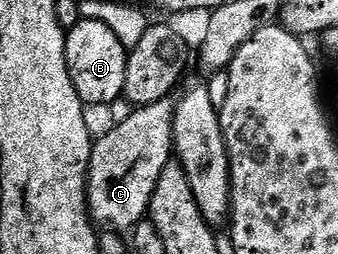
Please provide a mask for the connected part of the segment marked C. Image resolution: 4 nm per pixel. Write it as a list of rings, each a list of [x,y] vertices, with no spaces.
[[[169,100],[136,107],[114,130],[93,142],[86,172],[86,207],[98,227],[129,232],[148,215],[155,184],[171,160],[174,109]]]

